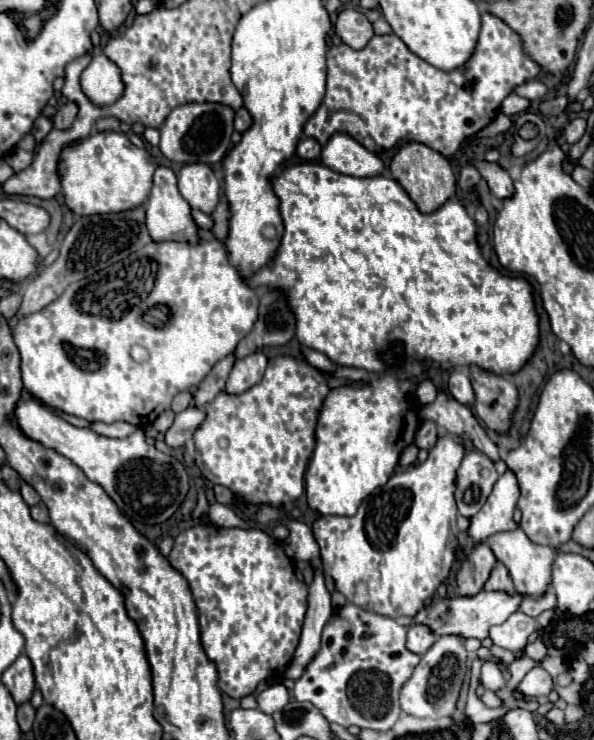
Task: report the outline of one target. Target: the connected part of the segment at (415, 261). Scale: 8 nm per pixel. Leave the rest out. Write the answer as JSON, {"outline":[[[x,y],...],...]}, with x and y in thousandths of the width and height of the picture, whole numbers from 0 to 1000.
{"outline":[[[502,220],[481,226],[475,234],[461,236],[458,255],[465,266],[471,269],[471,291],[478,299],[478,318],[468,331],[468,339],[455,358],[434,364],[424,374],[414,377],[418,388],[451,388],[458,393],[475,393],[488,420],[498,431],[498,455],[508,466],[549,477],[559,488],[569,493],[586,496],[606,496],[623,504],[643,504],[650,493],[636,485],[640,477],[646,477],[660,461],[673,458],[684,464],[684,480],[687,485],[714,485],[724,491],[741,491],[747,499],[768,496],[768,493],[808,493],[811,499],[828,499],[828,504],[869,504],[899,477],[906,466],[906,426],[899,418],[899,401],[896,388],[879,374],[848,374],[835,364],[828,364],[808,342],[808,334],[801,328],[801,301],[785,288],[785,282],[768,272],[751,272],[741,282],[727,288],[707,288],[694,269],[684,264],[677,250],[657,239],[630,236],[630,239],[589,239],[559,231],[549,223],[539,220]]]}

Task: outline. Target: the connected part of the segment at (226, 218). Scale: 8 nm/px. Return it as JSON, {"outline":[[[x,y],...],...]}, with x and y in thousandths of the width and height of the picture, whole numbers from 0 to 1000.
{"outline":[[[377,266],[370,269],[367,280],[354,288],[354,293],[360,296],[357,315],[377,331],[380,328],[380,320],[384,320],[384,309],[387,309],[387,280],[384,280],[384,272]]]}

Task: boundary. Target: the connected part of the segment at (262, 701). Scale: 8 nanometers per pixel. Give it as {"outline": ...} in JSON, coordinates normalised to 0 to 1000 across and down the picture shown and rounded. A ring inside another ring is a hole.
{"outline":[[[461,923],[461,926],[448,928],[431,945],[434,945],[438,961],[455,966],[455,964],[461,964],[465,958],[475,958],[485,950],[488,936],[485,936],[485,931],[475,923]]]}

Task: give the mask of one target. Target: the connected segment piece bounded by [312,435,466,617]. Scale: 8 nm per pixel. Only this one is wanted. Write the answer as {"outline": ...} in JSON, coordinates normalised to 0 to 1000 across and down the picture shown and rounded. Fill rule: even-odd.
{"outline":[[[747,588],[724,607],[724,615],[714,626],[697,626],[677,639],[657,645],[653,655],[633,661],[616,672],[593,699],[545,696],[535,699],[525,709],[529,726],[539,736],[545,772],[562,780],[566,796],[582,807],[586,815],[596,815],[606,823],[630,826],[650,834],[697,834],[731,804],[731,799],[754,780],[771,742],[771,712],[768,712],[768,636],[781,620],[781,599],[771,591]]]}

